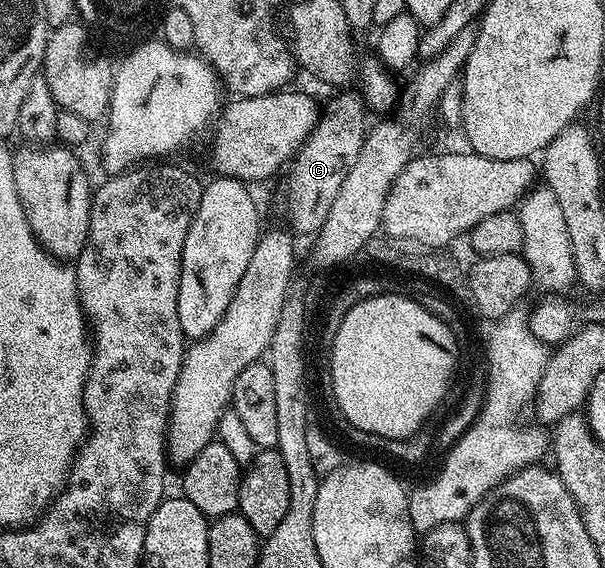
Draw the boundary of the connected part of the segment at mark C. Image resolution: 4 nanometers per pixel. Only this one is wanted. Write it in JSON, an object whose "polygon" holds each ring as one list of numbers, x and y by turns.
{"polygon":[[350,91,339,92,342,93,339,97,332,98,327,105,324,105,318,124,310,133,309,139,302,144,301,149,292,158,294,170,286,177,286,221,298,233,317,234,324,219,328,219,328,211,332,211,332,199,336,199,336,191,340,191,340,183,344,183,344,175,348,175,352,163,356,163,362,140,367,135,368,125,362,122,364,102,361,96,354,94,353,97,352,94,346,92]]}

